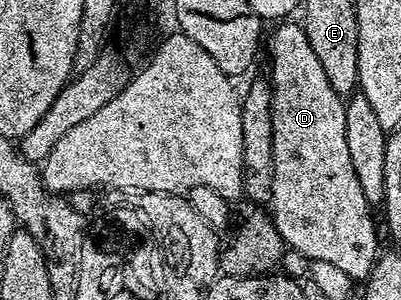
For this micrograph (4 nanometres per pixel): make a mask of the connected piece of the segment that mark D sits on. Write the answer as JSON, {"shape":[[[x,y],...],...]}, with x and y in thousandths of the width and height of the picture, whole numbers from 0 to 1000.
{"shape":[[[716,67],[676,113],[676,247],[681,290],[681,520],[686,523],[686,657],[681,723],[691,773],[723,830],[786,870],[810,870],[850,893],[883,933],[913,933],[948,843],[945,780],[935,770],[930,693],[900,640],[880,533],[870,533],[870,480],[860,467],[858,330],[830,307],[828,283],[800,230],[753,83]]]}

